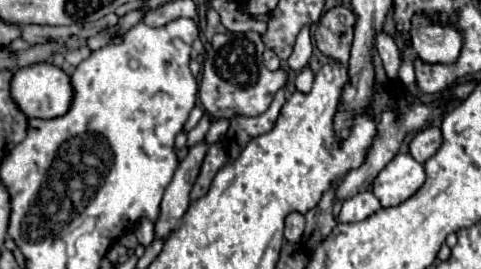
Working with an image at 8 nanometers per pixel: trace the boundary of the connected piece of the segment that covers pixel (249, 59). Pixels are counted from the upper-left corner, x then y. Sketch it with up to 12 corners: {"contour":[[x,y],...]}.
{"contour":[[221,32],[199,98],[211,120],[263,114],[285,86],[257,32]]}

